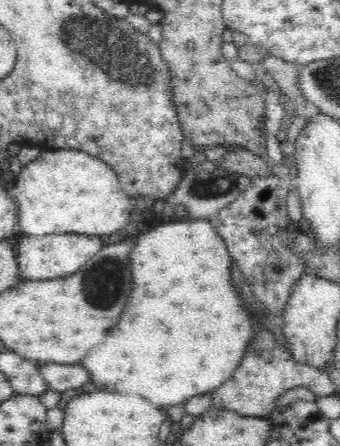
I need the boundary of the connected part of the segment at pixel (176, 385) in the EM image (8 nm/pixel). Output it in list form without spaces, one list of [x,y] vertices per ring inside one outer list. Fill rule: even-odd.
[[[175,219],[173,222],[165,223],[155,227],[147,227],[147,231],[139,231],[133,237],[134,245],[129,253],[129,265],[131,265],[131,275],[133,275],[133,291],[125,303],[125,309],[119,317],[119,321],[113,325],[113,329],[109,329],[109,335],[105,339],[105,343],[93,351],[89,351],[89,355],[81,361],[81,365],[89,372],[89,381],[101,389],[101,391],[109,391],[109,393],[137,393],[141,397],[145,397],[149,403],[153,403],[155,407],[169,407],[170,405],[183,404],[190,398],[198,394],[209,394],[216,387],[225,383],[233,371],[237,369],[239,361],[243,359],[243,351],[251,342],[254,335],[253,315],[249,315],[246,307],[242,307],[243,301],[239,291],[235,289],[235,285],[230,279],[229,266],[232,258],[225,248],[225,242],[221,236],[213,229],[209,219]]]

